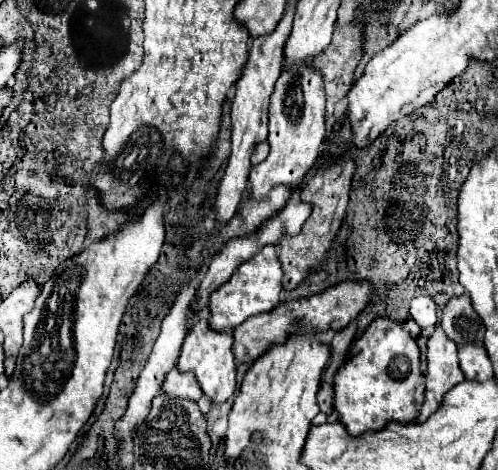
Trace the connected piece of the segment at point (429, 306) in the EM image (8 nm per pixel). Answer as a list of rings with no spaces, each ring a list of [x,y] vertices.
[[[426,295],[412,299],[412,303],[410,303],[410,317],[412,317],[422,329],[434,327],[434,325],[438,323],[436,303],[434,303],[430,297],[426,297]]]

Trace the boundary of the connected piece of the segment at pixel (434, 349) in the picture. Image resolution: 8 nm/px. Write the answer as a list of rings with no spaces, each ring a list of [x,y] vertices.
[[[440,323],[436,325],[436,331],[428,339],[428,373],[426,373],[426,401],[420,409],[420,415],[416,421],[426,421],[434,411],[438,411],[438,405],[442,405],[444,395],[456,387],[460,381],[464,381],[464,373],[458,365],[458,349],[456,343],[442,333]]]

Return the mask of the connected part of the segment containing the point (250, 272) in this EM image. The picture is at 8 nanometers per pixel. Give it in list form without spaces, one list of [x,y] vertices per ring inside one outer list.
[[[266,245],[252,259],[244,261],[238,267],[230,277],[230,281],[222,285],[222,289],[216,289],[210,295],[210,327],[216,331],[234,329],[248,317],[274,309],[280,303],[280,293],[282,293],[282,269],[276,245]]]

